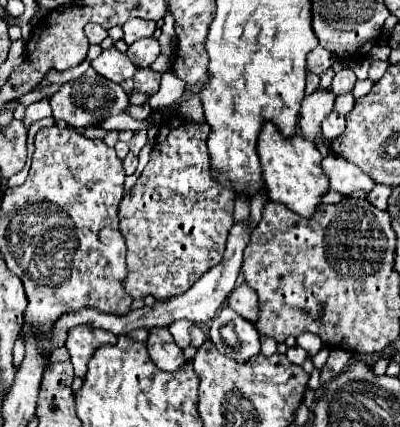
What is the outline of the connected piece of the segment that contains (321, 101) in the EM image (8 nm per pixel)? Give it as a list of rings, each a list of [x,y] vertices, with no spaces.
[[[314,92],[310,96],[306,96],[306,100],[302,102],[300,108],[300,128],[302,128],[302,136],[306,140],[316,140],[322,138],[322,142],[326,144],[322,132],[320,132],[320,124],[326,120],[326,116],[332,112],[332,104],[334,104],[334,96],[332,92]]]

